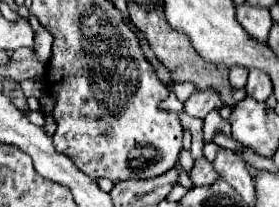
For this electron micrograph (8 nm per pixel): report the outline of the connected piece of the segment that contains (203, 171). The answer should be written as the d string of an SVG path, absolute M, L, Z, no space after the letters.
M200 157L194 161L194 167L190 171L190 181L194 183L194 187L204 187L204 185L212 185L218 181L218 173L214 171L212 163L206 157Z

